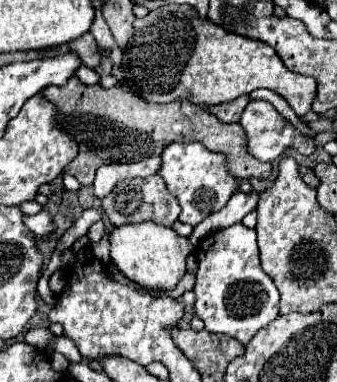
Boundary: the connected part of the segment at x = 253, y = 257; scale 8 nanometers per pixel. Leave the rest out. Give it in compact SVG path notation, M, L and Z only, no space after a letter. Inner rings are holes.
M237 223L205 243L195 251L199 271L195 277L195 315L205 323L205 331L231 335L247 345L253 335L267 327L279 313L279 291L273 279L259 265L259 247L255 229Z

